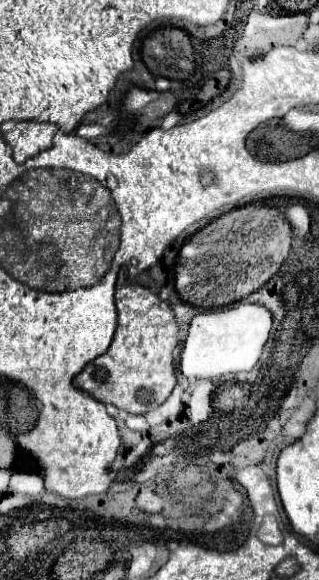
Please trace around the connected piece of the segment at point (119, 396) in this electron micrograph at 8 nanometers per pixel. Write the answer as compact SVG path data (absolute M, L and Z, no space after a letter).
M119 280L115 286L115 304L119 322L109 350L89 362L75 376L73 384L103 404L113 404L129 414L145 414L163 404L175 386L173 350L179 344L179 328L171 306L137 282L125 284Z

